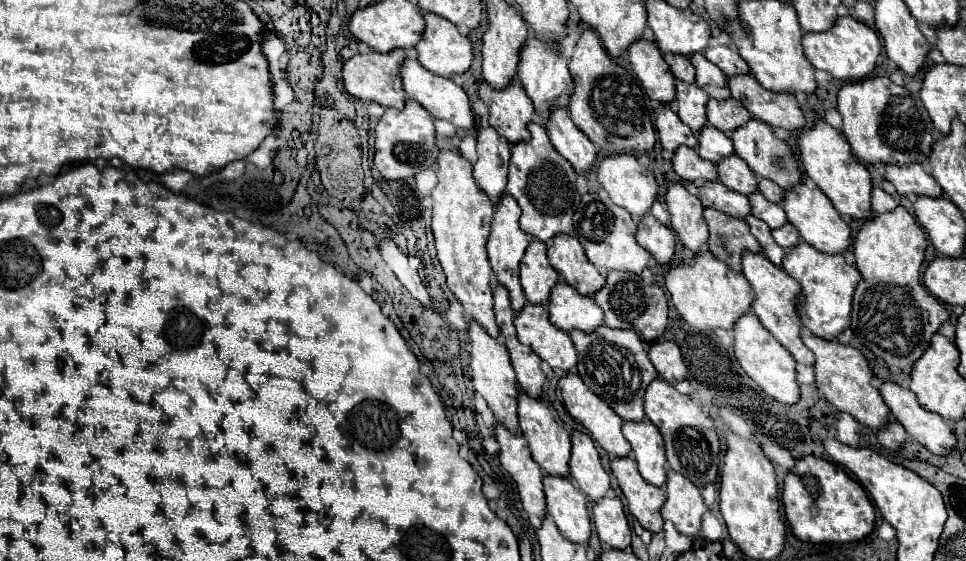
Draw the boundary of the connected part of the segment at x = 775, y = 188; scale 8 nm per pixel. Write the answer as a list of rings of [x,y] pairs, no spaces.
[[[760,178],[760,180],[758,180],[758,190],[760,190],[770,202],[776,202],[776,204],[784,198],[784,190],[782,190],[778,184],[774,184],[772,180],[766,180],[766,178]]]

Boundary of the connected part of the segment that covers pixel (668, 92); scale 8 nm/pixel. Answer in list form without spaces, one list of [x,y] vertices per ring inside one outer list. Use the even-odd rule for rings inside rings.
[[[638,38],[628,48],[628,58],[634,74],[642,82],[646,94],[658,102],[672,102],[676,98],[674,76],[654,42]]]

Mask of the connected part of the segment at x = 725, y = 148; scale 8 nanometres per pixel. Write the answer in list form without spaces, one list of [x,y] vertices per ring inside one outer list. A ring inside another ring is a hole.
[[[704,126],[700,130],[700,134],[698,134],[698,154],[704,160],[710,160],[710,162],[716,164],[724,156],[730,156],[732,152],[734,152],[732,140],[724,132],[720,132],[712,126]]]

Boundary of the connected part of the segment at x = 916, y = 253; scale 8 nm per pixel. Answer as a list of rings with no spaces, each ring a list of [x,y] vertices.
[[[904,206],[866,220],[854,240],[856,266],[862,274],[852,298],[854,340],[880,356],[890,370],[908,372],[928,348],[932,334],[950,318],[920,278],[926,244],[924,228]]]

